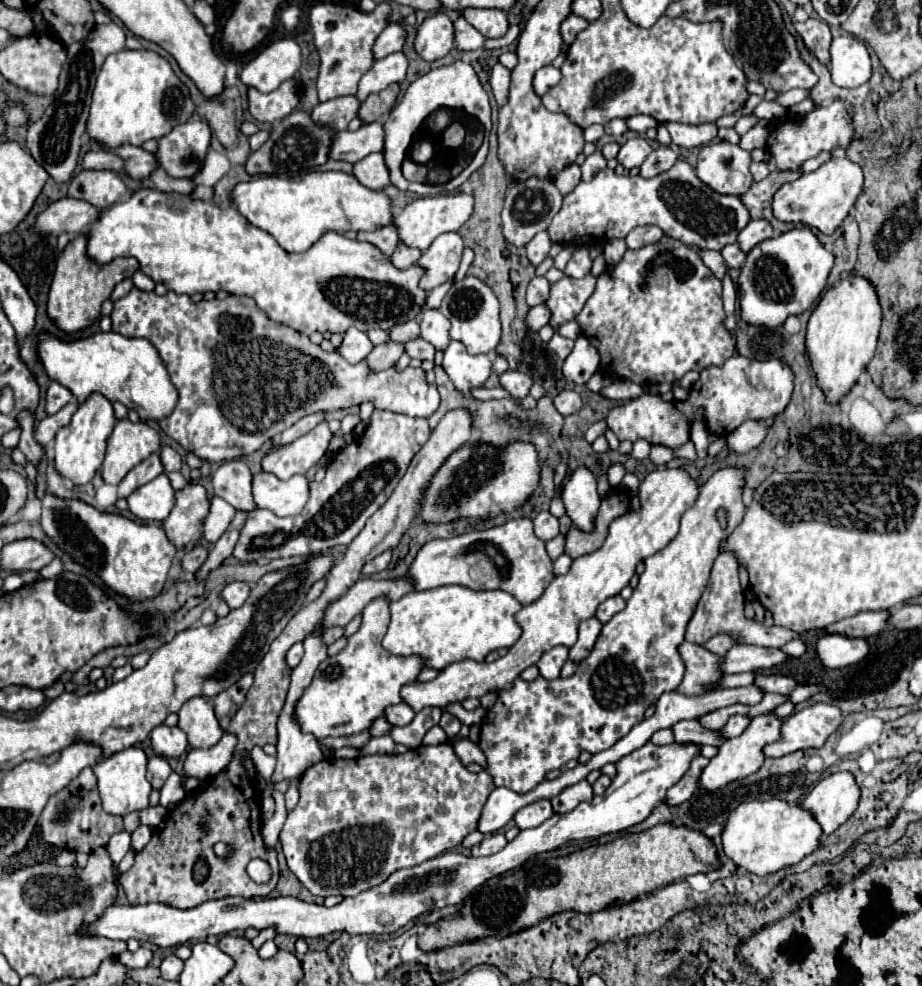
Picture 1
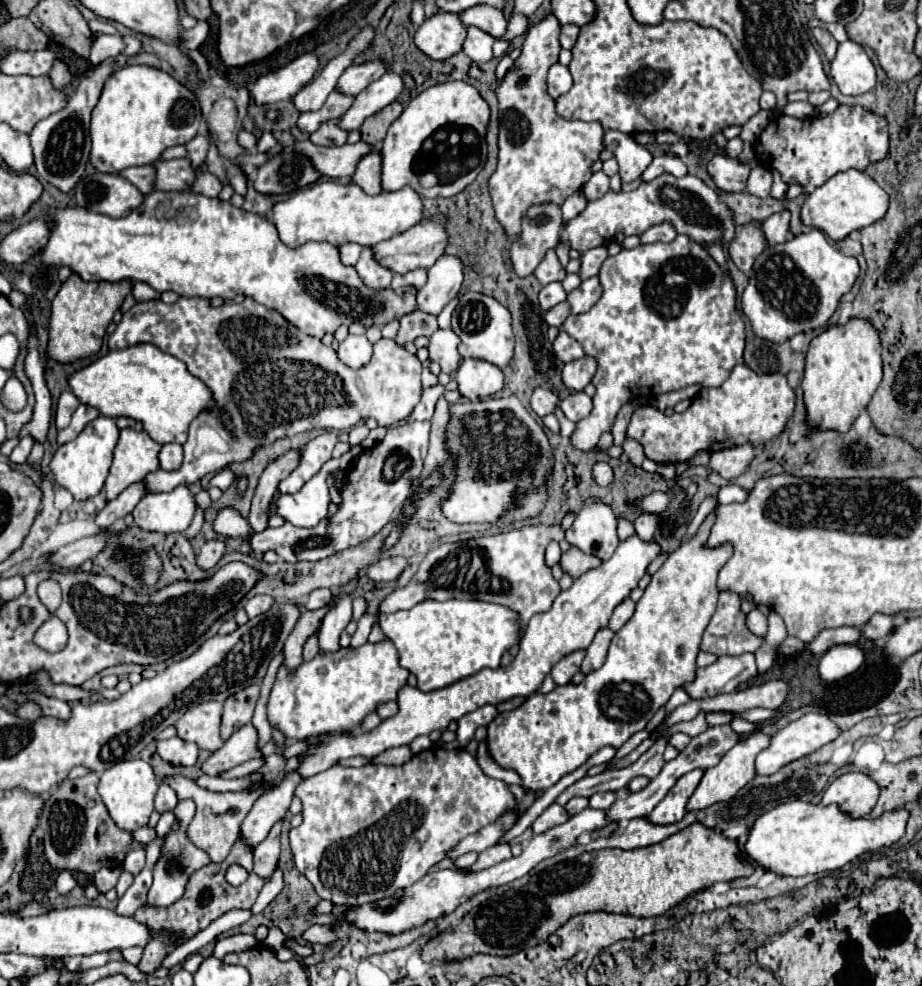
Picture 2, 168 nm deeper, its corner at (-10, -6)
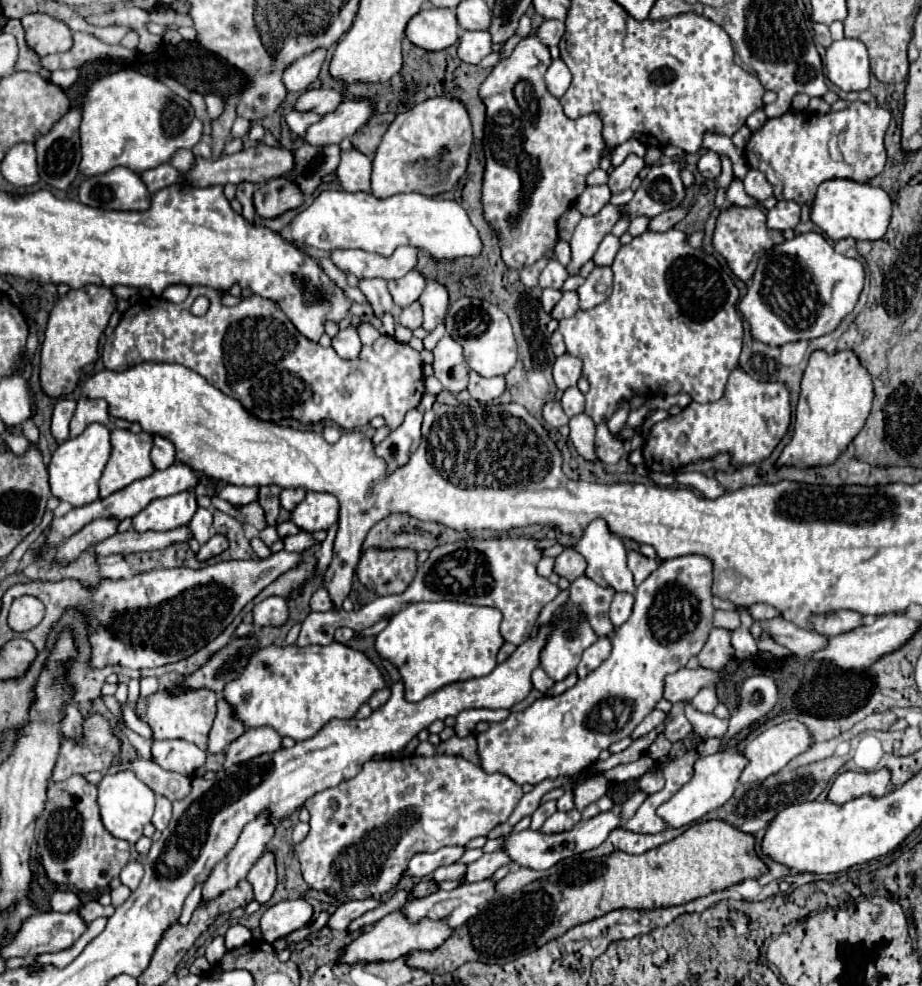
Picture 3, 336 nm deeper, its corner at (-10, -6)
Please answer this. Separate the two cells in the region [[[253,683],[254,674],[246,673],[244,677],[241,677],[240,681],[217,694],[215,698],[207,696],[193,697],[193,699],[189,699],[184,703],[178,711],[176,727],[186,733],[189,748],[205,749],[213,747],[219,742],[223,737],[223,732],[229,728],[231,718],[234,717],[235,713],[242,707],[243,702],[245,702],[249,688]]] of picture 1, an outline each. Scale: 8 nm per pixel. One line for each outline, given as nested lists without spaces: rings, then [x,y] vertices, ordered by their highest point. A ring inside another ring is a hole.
[[[246,673],[244,677],[241,677],[240,681],[217,694],[214,698],[214,713],[223,731],[227,731],[229,728],[231,718],[242,707],[253,683],[254,674]]]
[[[202,696],[186,701],[177,714],[176,727],[186,733],[189,748],[213,747],[223,737],[214,713],[214,698]]]

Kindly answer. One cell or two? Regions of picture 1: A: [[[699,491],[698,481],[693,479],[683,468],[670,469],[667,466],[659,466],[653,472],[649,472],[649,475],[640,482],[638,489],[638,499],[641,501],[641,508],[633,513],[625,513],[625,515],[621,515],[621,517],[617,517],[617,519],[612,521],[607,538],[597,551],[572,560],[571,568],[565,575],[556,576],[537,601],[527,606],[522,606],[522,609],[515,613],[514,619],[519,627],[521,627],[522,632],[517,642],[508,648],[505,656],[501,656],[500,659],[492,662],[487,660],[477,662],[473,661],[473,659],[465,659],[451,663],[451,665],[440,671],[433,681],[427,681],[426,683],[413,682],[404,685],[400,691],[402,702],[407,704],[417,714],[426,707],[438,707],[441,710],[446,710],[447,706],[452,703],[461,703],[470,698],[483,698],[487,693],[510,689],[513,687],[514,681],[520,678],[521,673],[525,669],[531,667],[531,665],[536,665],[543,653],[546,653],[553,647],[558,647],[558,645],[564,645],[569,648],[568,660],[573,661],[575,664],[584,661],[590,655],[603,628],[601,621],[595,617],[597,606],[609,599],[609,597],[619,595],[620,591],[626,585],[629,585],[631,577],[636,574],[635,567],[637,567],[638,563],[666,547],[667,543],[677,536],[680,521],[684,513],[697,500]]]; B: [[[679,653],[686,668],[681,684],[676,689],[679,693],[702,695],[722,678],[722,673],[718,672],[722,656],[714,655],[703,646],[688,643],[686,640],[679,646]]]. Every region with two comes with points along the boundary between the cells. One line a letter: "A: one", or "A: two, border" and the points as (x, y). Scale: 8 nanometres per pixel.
A: two, border (594, 616), (586, 618), (578, 626), (576, 641), (570, 648)
B: one

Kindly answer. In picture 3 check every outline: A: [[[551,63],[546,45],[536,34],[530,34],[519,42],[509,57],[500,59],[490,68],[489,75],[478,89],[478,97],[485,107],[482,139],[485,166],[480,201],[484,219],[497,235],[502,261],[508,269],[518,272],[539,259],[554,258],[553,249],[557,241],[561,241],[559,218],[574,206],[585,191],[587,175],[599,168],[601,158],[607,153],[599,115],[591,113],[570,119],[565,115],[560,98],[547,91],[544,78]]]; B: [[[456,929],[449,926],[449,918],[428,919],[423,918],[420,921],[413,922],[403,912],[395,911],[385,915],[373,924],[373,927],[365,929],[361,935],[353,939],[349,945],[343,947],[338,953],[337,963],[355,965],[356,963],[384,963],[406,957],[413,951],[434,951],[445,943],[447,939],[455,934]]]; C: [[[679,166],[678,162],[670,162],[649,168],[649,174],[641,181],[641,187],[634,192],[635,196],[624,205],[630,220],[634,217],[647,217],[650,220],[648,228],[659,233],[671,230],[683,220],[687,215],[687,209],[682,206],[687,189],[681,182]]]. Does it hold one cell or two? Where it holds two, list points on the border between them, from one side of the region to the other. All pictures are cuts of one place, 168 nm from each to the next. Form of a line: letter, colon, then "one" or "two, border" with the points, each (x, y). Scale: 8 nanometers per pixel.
A: one
B: one
C: two, border (681, 205), (678, 204), (663, 210), (650, 220)

